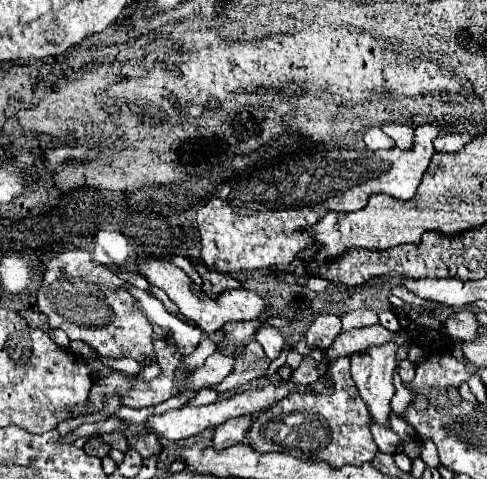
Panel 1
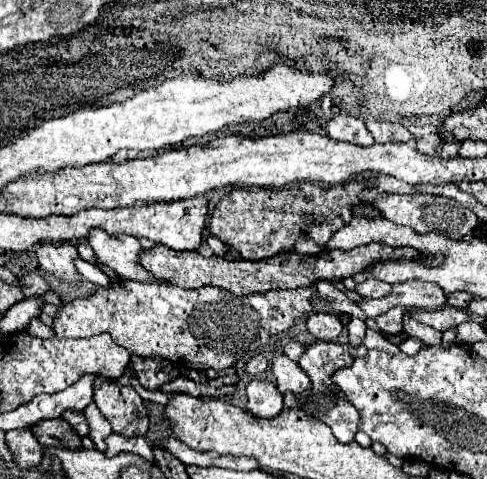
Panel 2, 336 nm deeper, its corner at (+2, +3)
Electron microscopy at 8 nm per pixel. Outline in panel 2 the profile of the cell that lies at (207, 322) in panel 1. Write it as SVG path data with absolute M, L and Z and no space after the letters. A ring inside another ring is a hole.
M94 230L88 234L88 244L94 248L98 260L122 278L162 284L150 272L144 272L144 268L140 268L140 252L144 248L136 236L108 236L102 230Z

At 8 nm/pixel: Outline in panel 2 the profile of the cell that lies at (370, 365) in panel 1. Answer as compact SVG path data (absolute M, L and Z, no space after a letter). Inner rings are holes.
M446 306L442 310L410 310L408 312L410 318L422 322L422 324L428 324L440 332L452 328L452 326L458 326L466 320L470 320L470 316L466 314L466 310L460 310L460 308L452 308L452 306Z

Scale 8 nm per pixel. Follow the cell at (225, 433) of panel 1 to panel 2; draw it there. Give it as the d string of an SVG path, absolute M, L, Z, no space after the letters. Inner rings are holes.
M252 380L246 386L246 412L250 412L252 416L260 416L260 418L272 418L276 414L280 414L282 410L282 394L280 390L264 380Z

